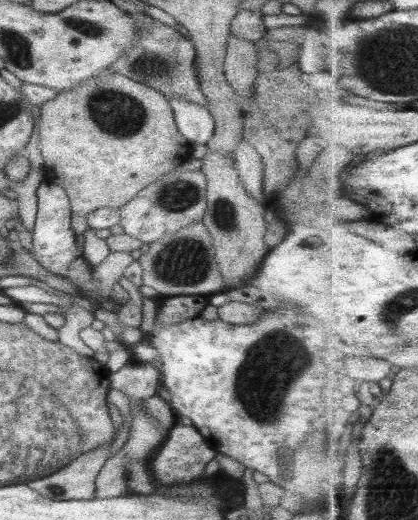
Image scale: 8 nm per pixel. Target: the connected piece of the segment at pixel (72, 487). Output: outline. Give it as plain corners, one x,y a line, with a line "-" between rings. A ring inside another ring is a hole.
109,444
81,453
60,471
27,483
34,491
53,500
91,500
95,498
96,479
109,458

